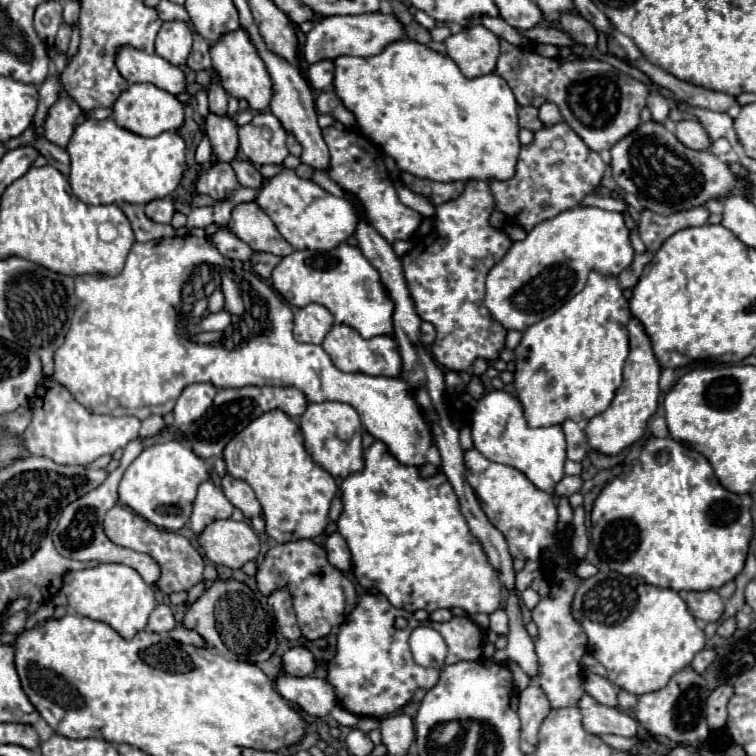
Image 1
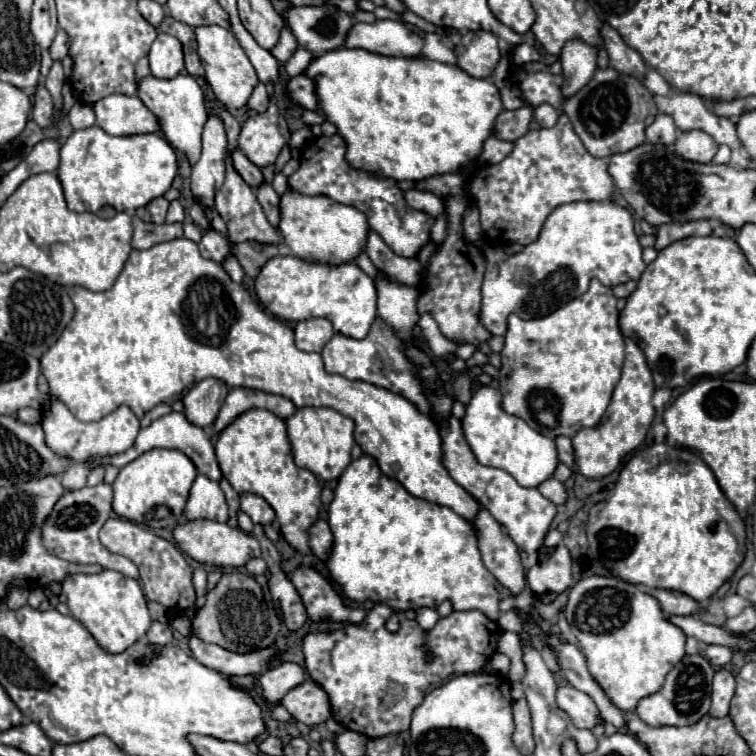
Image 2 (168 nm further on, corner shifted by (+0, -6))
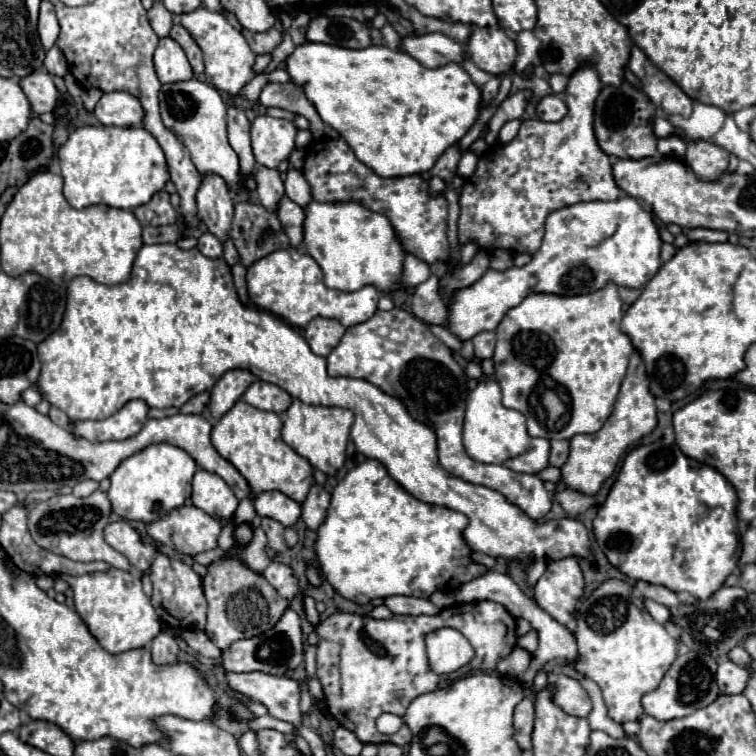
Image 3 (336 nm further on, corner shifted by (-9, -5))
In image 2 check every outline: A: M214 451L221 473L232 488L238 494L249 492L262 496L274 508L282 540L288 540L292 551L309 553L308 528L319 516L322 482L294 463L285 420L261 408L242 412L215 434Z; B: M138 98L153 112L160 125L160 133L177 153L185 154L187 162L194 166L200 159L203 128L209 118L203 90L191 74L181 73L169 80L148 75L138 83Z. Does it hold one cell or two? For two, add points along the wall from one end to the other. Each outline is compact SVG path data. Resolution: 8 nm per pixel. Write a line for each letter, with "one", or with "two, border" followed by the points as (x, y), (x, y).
A: one
B: one

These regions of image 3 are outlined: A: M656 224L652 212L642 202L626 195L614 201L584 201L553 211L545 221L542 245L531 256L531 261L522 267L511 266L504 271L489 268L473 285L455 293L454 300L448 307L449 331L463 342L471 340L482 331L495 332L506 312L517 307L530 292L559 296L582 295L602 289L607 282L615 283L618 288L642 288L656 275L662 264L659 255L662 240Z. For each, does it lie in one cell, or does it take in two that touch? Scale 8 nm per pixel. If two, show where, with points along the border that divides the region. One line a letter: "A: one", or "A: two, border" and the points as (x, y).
A: one

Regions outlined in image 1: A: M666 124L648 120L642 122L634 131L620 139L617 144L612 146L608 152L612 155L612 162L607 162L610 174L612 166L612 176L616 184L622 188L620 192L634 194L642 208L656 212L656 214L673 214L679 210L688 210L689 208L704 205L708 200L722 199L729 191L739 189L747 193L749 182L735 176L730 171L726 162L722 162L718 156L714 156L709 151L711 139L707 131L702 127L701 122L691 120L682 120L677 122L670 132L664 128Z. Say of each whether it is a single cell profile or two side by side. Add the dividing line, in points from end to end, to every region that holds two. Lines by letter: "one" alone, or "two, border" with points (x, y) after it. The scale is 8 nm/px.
A: two, border (673, 129), (674, 134), (688, 147), (708, 151)

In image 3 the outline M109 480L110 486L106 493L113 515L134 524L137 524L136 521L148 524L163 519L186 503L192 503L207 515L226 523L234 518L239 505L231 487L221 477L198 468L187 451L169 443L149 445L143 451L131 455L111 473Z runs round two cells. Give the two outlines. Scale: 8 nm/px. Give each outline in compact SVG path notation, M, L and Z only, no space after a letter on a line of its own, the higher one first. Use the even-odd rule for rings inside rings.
M157 443L145 447L143 451L125 459L109 480L109 490L106 491L111 502L113 515L137 524L151 523L163 519L171 511L189 503L192 495L193 476L198 471L198 465L187 451L169 445Z
M198 468L193 476L189 503L226 523L234 518L239 500L221 477Z

